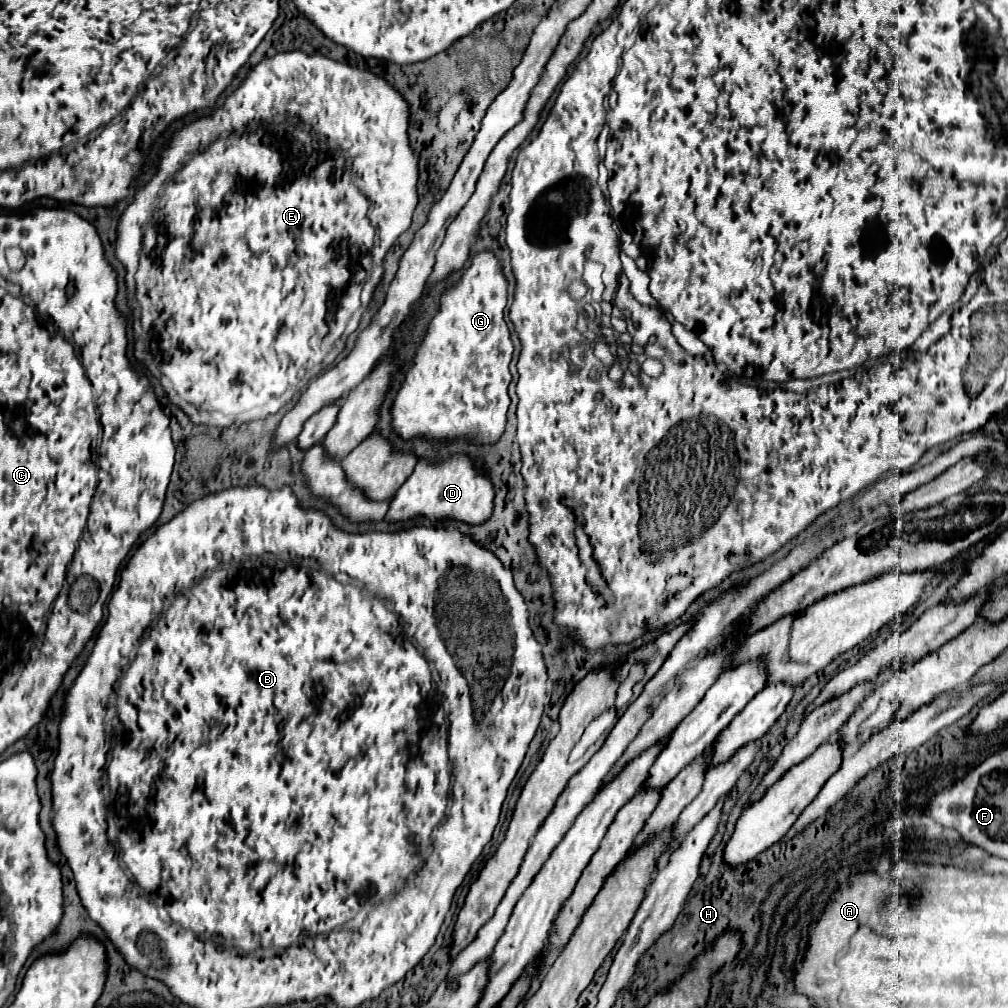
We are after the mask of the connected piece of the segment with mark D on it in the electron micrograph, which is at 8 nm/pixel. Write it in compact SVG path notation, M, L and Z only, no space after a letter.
M453 455L443 463L431 465L427 461L419 461L409 479L399 487L393 501L389 503L389 511L385 515L387 523L409 521L415 517L427 517L429 521L463 521L467 525L481 525L491 517L493 511L493 483L475 469L473 461L465 455Z

